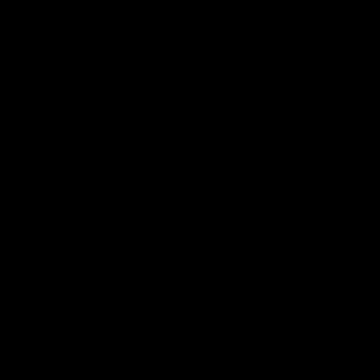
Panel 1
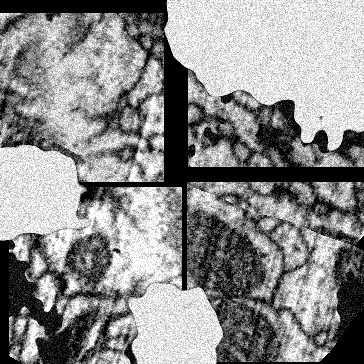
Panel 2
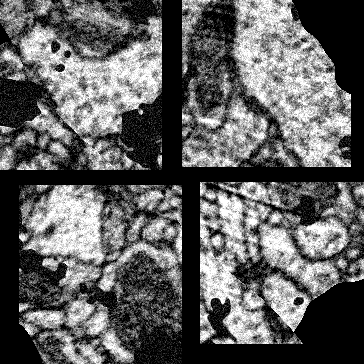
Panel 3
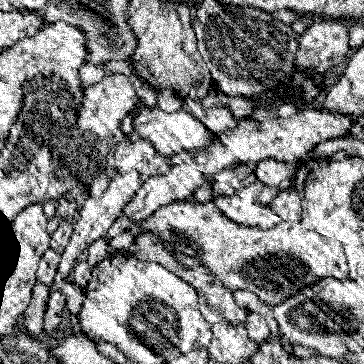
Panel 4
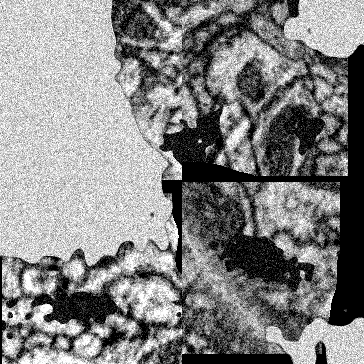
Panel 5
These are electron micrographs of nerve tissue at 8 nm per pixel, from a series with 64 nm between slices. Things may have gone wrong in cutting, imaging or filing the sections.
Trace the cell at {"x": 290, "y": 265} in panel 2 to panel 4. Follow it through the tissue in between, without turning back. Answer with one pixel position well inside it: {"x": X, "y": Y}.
{"x": 288, "y": 204}

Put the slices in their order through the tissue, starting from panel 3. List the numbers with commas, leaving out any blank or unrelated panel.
3, 5, 2, 4

